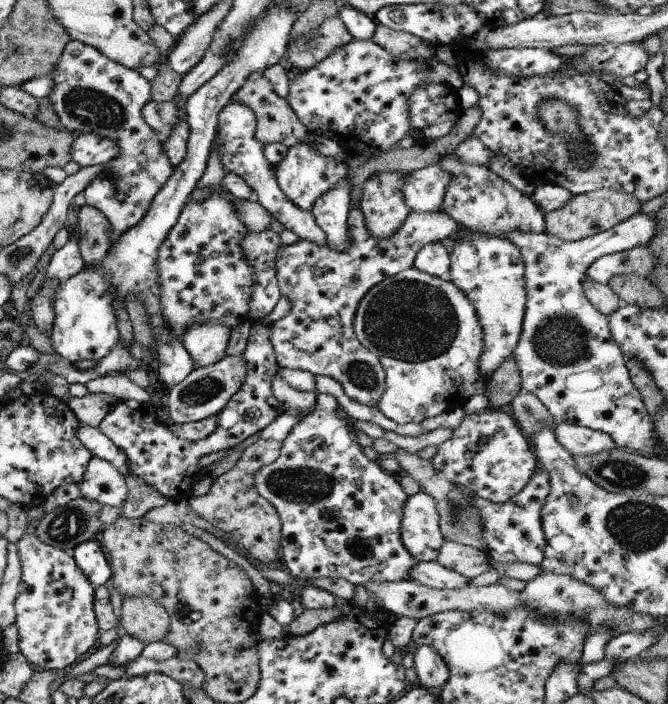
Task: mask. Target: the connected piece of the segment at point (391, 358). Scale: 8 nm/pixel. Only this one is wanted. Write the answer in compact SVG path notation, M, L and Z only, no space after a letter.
M414 266L403 272L398 272L394 276L384 278L382 282L368 290L366 296L362 298L362 302L358 304L358 310L356 310L356 316L354 316L354 331L360 344L377 356L385 371L385 390L380 396L380 400L378 400L377 408L394 423L421 424L425 418L436 418L436 416L440 416L444 412L452 412L455 408L463 409L476 394L488 394L486 386L490 378L480 376L480 368L478 368L478 362L480 361L480 356L482 356L482 346L484 346L484 334L482 334L480 322L478 322L478 316L476 316L474 306L470 304L466 294L446 278L440 279L436 276L430 276L426 272L417 270Z

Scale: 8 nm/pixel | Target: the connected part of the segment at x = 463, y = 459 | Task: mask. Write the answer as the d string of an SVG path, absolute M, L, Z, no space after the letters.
M499 408L498 411L484 412L484 414L465 415L462 423L453 431L450 440L438 446L438 452L430 461L450 482L464 489L466 495L476 494L478 498L502 504L528 486L528 482L532 480L537 470L538 460L533 454L530 440L522 433L518 422L512 418L507 409Z

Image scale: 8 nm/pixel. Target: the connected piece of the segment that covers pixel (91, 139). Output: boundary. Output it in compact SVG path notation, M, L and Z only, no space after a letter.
M76 133L70 148L70 160L78 167L86 168L107 164L120 153L116 140L102 138L94 133Z

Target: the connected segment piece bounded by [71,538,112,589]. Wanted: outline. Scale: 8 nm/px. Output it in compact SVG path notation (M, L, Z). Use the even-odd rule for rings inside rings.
M98 538L77 545L71 555L76 566L80 568L81 572L84 572L84 576L88 578L92 587L97 589L100 586L109 585L112 570L100 548Z

